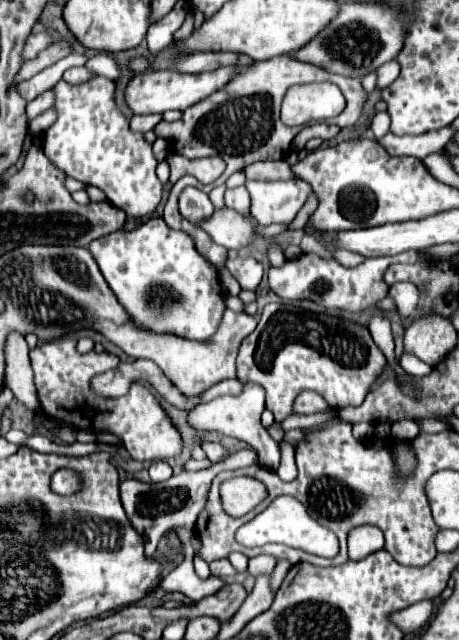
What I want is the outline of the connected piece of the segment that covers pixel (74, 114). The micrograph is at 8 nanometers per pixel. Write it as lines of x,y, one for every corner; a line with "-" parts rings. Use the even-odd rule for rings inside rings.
95,77
81,85
59,81
53,87
53,107
59,117
43,135
43,151
69,177
105,191
107,199
127,215
149,215
159,205
163,193
163,185
155,175
157,159
153,157
151,145
143,139
143,133
133,133
129,119
117,111
113,89
115,83
107,77

